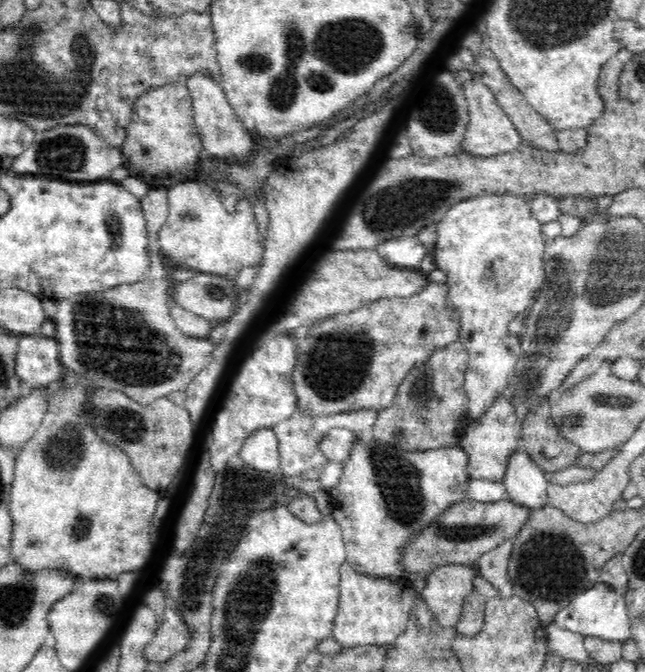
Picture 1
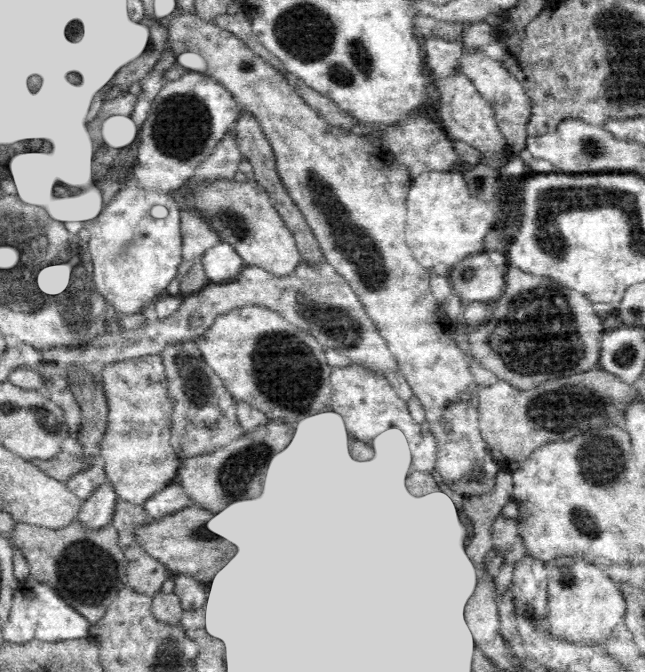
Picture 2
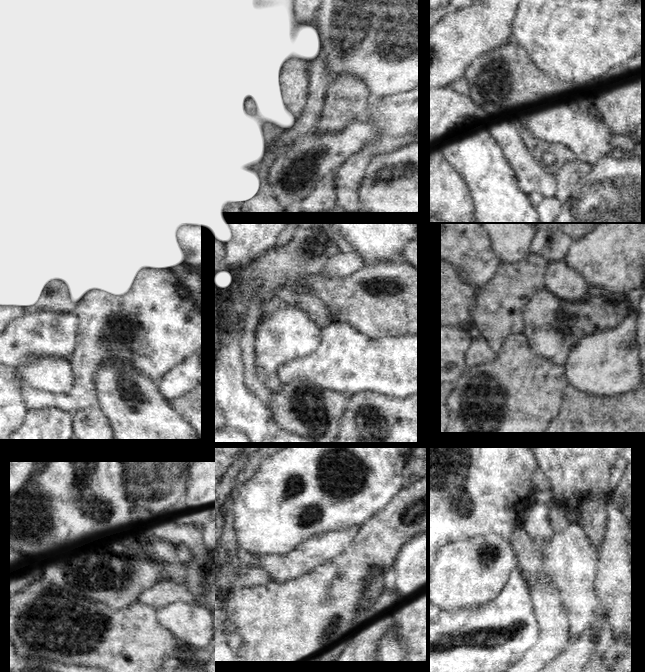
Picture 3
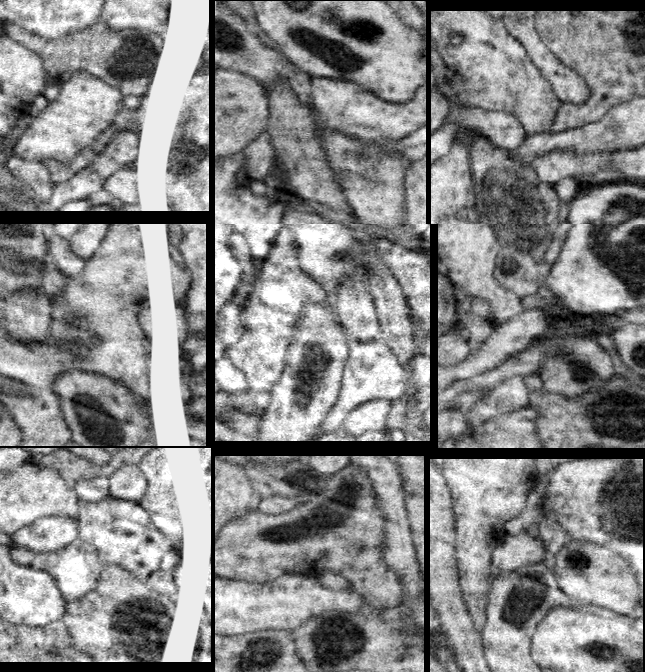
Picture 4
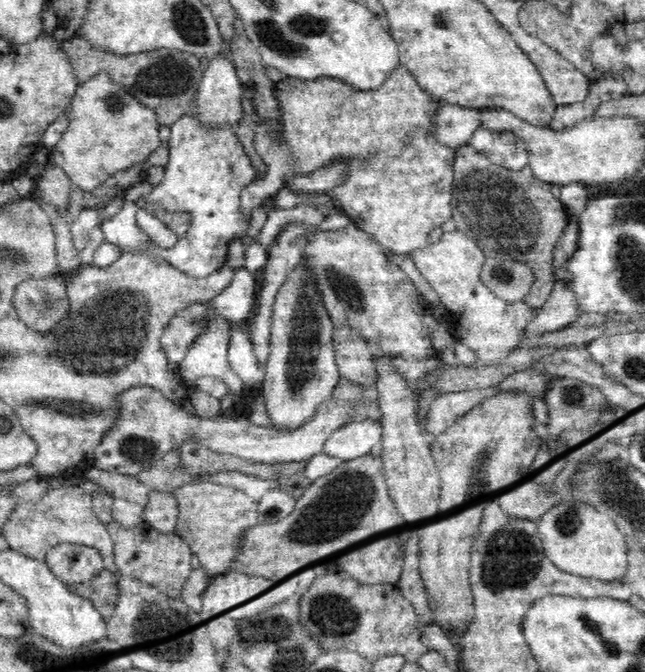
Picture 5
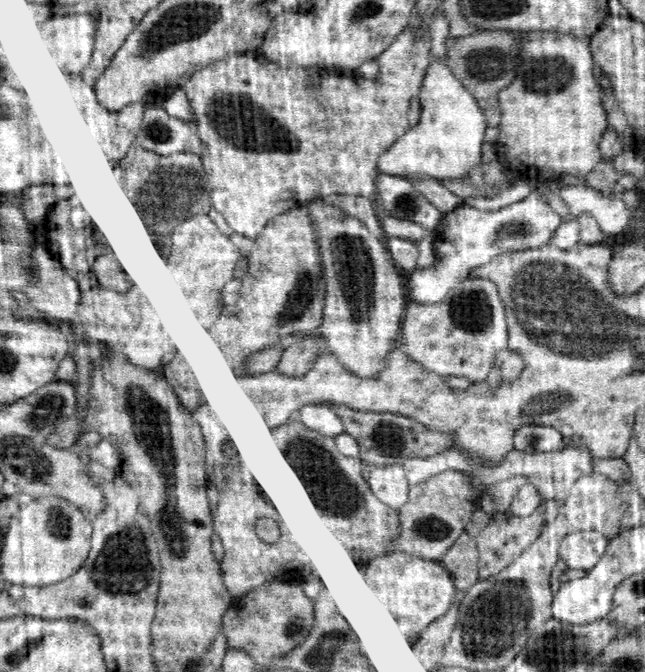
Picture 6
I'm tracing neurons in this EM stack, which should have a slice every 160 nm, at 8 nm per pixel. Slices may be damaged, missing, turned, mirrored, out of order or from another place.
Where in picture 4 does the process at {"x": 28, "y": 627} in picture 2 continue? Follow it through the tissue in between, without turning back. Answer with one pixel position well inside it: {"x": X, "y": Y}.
{"x": 23, "y": 596}

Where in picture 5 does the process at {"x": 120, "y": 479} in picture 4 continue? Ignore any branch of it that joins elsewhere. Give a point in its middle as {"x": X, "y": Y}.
{"x": 160, "y": 511}

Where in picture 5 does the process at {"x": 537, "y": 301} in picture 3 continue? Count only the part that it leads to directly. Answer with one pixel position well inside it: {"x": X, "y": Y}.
{"x": 104, "y": 592}

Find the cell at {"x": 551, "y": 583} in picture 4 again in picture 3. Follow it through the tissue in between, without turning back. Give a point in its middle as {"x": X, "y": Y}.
{"x": 548, "y": 608}

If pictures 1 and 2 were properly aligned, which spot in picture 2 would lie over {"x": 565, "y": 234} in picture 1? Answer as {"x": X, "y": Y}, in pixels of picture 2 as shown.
{"x": 68, "y": 240}

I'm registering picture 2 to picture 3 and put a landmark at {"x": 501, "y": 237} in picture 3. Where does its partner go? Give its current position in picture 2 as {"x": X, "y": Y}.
{"x": 151, "y": 485}

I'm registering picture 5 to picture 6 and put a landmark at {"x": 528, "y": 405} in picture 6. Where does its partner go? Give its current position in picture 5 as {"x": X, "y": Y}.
{"x": 133, "y": 422}

